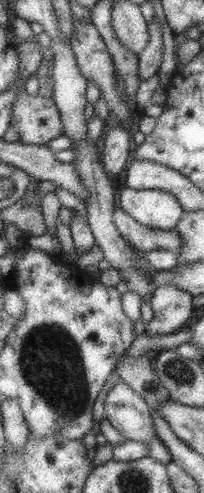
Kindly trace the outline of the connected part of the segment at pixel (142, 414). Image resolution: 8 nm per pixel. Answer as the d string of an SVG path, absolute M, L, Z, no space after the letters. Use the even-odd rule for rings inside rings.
M119 380L108 390L103 415L122 437L142 442L152 460L164 466L171 462L168 449L156 439L152 410L126 383Z

